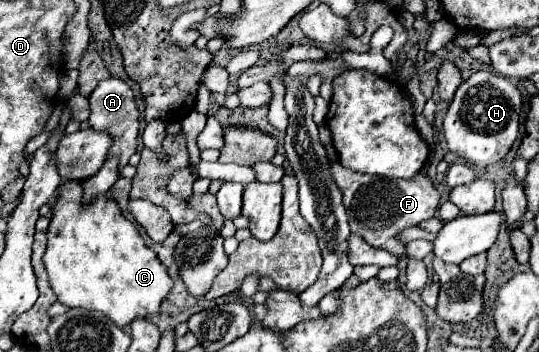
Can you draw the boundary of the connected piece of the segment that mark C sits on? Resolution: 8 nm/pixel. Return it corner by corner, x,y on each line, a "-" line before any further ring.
67,180
61,198
53,204
43,264
61,304
99,310
121,328
135,318
157,314
173,286
167,268
139,236
137,226
121,214
109,194
101,194
89,204
83,202
81,180

